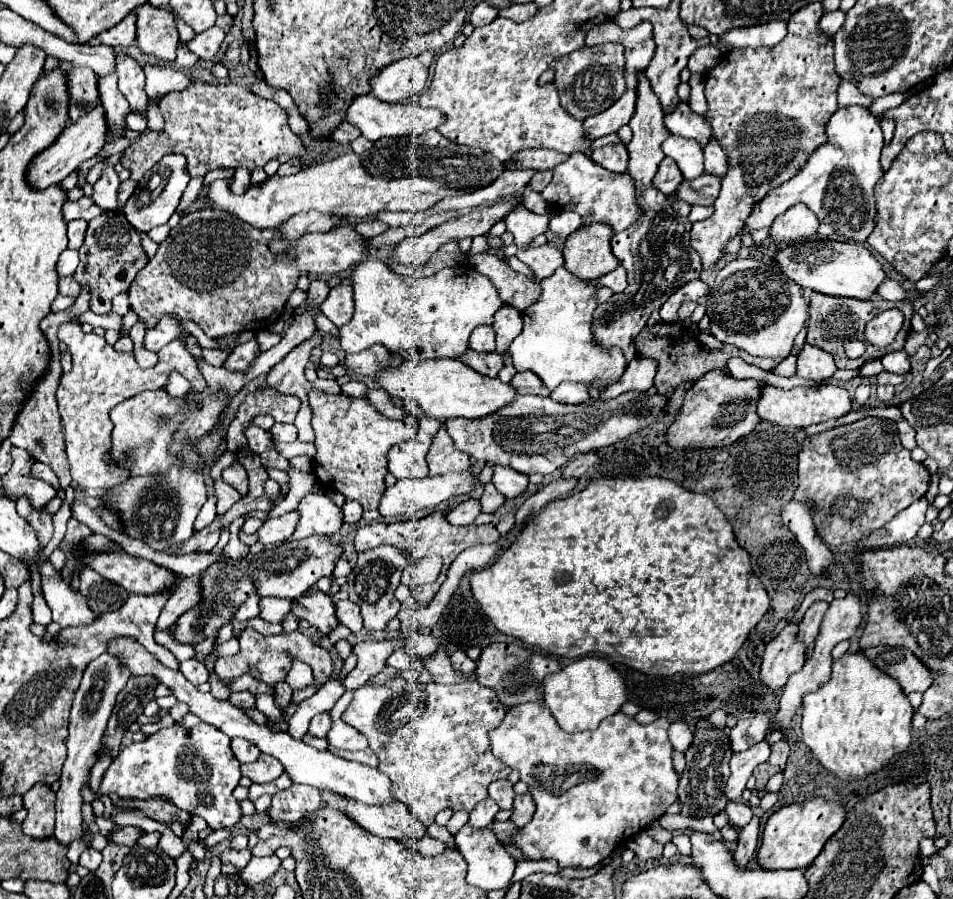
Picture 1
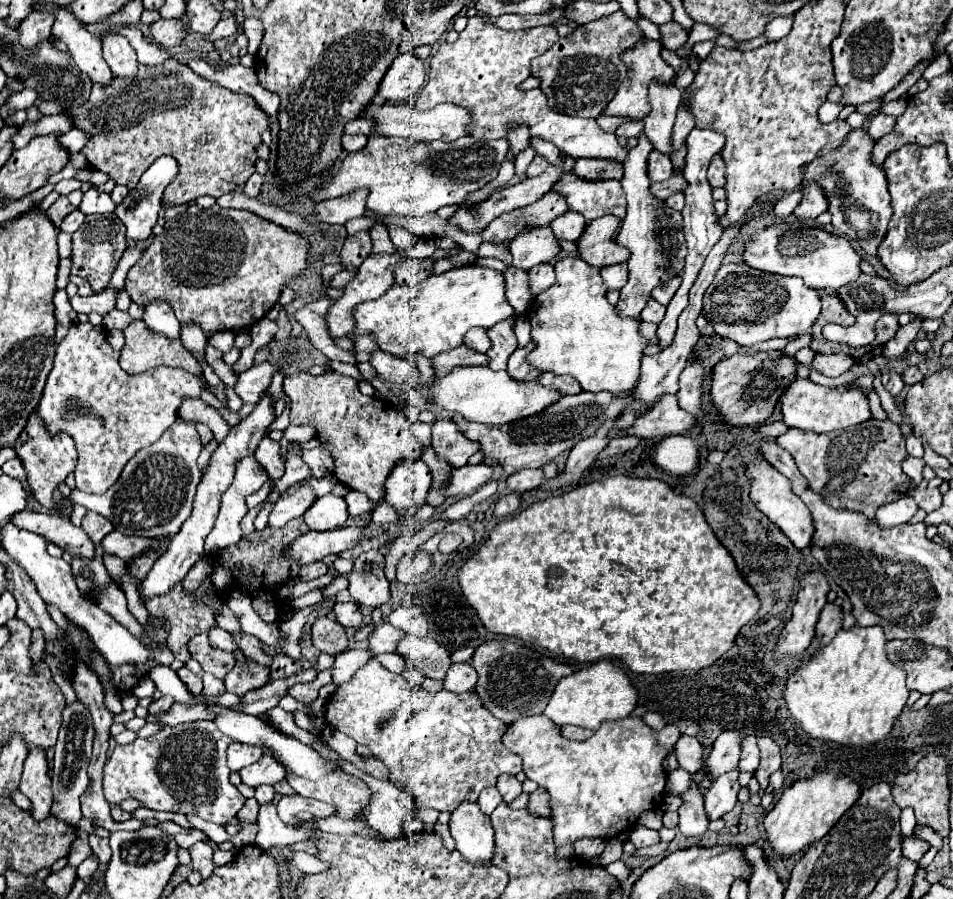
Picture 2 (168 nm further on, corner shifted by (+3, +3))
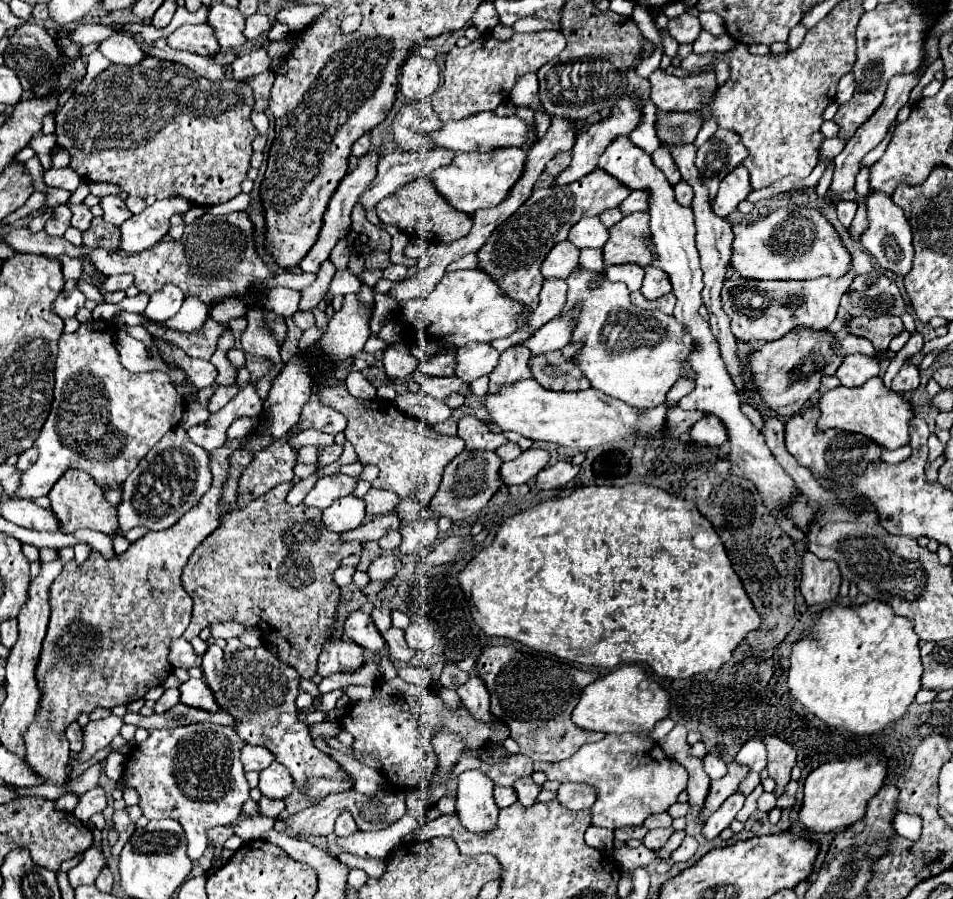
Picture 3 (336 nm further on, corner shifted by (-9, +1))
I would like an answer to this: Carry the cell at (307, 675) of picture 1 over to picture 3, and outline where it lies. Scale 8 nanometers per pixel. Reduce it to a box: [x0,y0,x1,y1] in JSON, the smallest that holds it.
[212,621,246,639]

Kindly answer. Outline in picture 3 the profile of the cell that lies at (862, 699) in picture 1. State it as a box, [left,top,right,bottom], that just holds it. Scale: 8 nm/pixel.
[788,601,922,735]

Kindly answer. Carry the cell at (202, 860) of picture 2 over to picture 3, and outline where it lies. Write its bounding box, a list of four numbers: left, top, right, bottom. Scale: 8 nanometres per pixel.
[122,723,250,861]

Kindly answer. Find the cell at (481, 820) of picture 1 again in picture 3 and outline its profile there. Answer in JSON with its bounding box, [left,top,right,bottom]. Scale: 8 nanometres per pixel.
[494,785,516,809]

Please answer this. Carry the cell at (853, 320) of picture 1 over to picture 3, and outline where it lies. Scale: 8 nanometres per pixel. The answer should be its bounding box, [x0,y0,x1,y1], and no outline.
[848,317,904,351]

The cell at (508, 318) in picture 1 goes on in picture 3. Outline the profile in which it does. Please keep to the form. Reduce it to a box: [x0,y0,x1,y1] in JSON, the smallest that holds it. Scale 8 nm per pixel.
[488,345,532,391]

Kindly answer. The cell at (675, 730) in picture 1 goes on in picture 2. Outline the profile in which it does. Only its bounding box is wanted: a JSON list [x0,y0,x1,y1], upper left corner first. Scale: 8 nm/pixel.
[676,735,704,775]

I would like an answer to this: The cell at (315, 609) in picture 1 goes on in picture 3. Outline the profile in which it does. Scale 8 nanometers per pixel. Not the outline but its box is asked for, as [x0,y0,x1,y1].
[318,639,364,677]

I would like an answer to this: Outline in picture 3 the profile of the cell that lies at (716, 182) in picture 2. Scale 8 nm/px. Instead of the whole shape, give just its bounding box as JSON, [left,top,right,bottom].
[712,165,752,217]

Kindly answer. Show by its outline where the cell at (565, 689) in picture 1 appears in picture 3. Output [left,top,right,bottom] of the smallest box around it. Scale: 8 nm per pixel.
[572,665,668,735]

